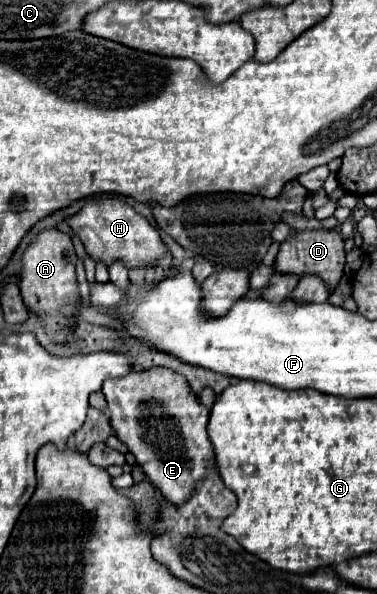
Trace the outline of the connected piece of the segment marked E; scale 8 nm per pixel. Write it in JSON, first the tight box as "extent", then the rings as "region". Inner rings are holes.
{"extent":[102,368,214,504],"region":[[[150,368],[110,378],[104,382],[102,392],[108,402],[110,424],[116,436],[128,444],[158,492],[172,504],[182,504],[206,470],[214,466],[214,452],[206,432],[208,410],[200,406],[188,382],[166,368]]]}

